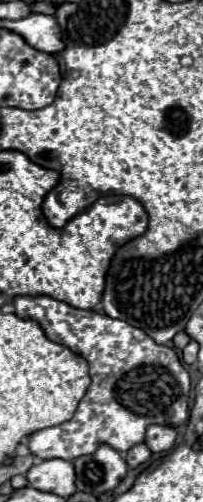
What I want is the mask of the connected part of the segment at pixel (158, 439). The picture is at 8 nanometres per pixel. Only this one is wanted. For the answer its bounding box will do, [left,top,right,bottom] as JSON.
[146,425,176,453]

